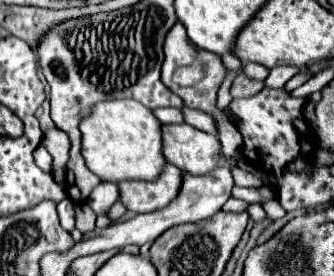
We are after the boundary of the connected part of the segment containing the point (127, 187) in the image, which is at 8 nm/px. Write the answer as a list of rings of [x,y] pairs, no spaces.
[[[167,163],[157,181],[121,181],[119,201],[135,213],[159,211],[161,207],[167,207],[171,199],[175,199],[179,193],[179,183],[183,183],[183,171]]]

